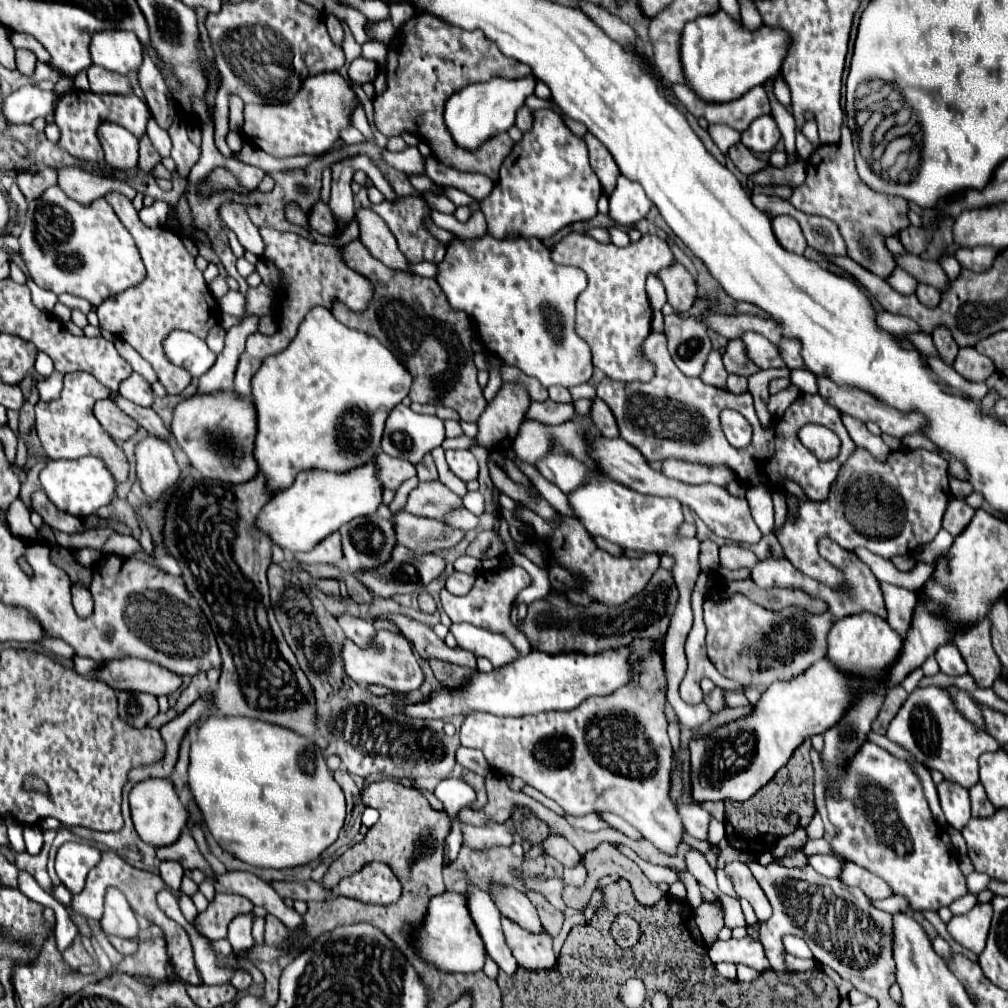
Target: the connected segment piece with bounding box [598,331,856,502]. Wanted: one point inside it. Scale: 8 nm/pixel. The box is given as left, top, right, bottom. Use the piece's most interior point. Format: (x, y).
(673, 416)

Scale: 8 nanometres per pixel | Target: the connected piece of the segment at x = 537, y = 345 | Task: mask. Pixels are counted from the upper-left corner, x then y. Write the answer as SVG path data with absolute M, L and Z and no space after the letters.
M488 231L474 239L454 237L444 261L438 265L436 281L456 311L464 311L468 317L472 315L484 349L488 351L490 343L490 353L500 357L506 365L518 367L544 387L582 385L592 377L590 345L574 333L574 301L586 289L586 273L578 267L556 265L550 259L550 249L540 239L490 239Z

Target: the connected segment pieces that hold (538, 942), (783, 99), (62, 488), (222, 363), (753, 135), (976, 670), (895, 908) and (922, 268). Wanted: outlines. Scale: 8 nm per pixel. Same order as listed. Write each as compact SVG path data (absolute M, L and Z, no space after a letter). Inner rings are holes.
M502 917L502 929L520 967L532 971L554 967L556 955L552 949L552 937L546 931L542 931L542 935L530 935L530 931L522 931L518 923L510 923L506 917Z
M778 77L776 81L774 81L774 95L776 95L776 99L782 103L782 105L790 105L790 91L788 91L788 87L786 87L786 81L782 79L782 77Z
M80 457L80 459L56 459L48 461L40 473L40 483L48 499L62 511L68 511L74 517L86 517L96 513L102 505L112 499L114 493L114 477L108 473L106 465L96 457Z
M248 315L238 323L236 327L230 327L226 333L226 343L222 353L218 355L216 363L198 379L198 391L196 393L214 393L214 391L230 391L234 381L234 371L238 365L238 359L244 351L244 343L248 335L258 331L258 319L260 315Z
M764 115L754 119L754 123L750 123L750 129L746 129L742 137L744 137L742 143L748 149L756 153L770 153L780 139L780 131L776 121L770 115ZM764 145L774 145L774 147L764 147Z
M984 619L980 623L972 625L970 629L966 629L962 633L962 637L956 635L952 643L964 655L968 673L976 679L976 683L982 687L992 687L1002 663L992 647L990 619Z
M892 895L888 899L874 901L874 905L882 911L888 911L888 913L898 913L898 911L908 911L910 909L910 903L906 903L906 899L902 899L902 895Z
M908 251L900 253L900 255L894 255L894 261L896 261L896 265L900 269L904 269L906 273L910 273L916 281L934 285L938 291L944 291L946 285L948 285L946 273L934 261L924 261L920 257L916 257L916 255L910 255Z

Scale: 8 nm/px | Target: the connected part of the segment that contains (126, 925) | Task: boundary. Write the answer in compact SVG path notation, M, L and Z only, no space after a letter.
M110 887L106 893L104 917L100 919L100 925L108 935L118 935L128 939L138 935L138 923L132 913L132 907L128 905L122 891L116 887Z

